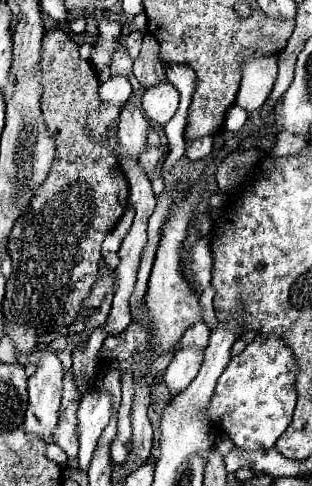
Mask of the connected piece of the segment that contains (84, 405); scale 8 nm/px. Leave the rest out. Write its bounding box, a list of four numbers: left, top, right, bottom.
[76,392,112,470]

